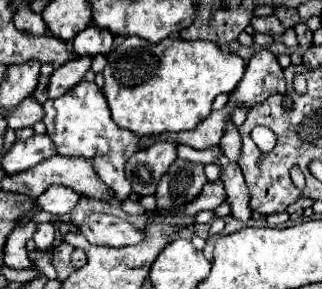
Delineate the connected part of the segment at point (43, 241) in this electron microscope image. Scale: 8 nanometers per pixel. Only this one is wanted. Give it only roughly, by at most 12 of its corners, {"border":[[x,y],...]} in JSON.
{"border":[[40,223],[34,233],[38,249],[48,249],[56,237],[54,223]]}

